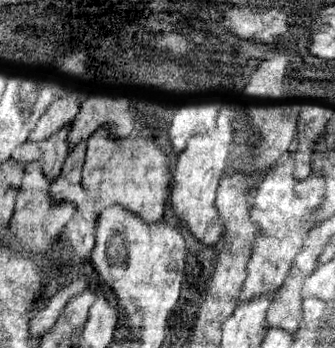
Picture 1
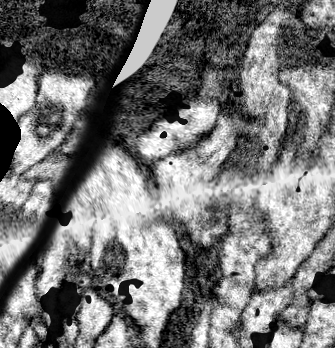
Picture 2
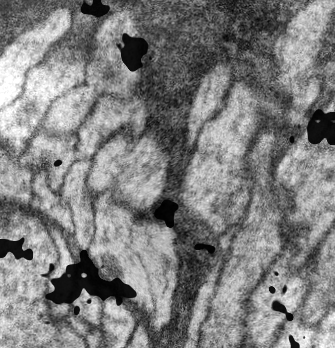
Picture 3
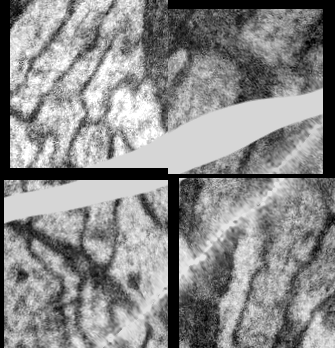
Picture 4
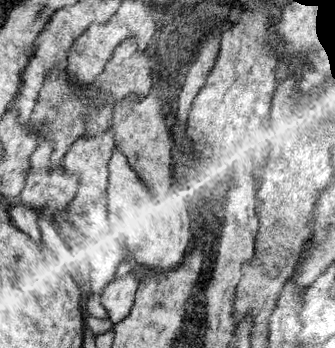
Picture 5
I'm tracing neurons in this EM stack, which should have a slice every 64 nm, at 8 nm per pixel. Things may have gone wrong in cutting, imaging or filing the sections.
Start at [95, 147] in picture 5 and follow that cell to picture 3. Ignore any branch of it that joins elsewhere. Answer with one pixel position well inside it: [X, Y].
[74, 190]

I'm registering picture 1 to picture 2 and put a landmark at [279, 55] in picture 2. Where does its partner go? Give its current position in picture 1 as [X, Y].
[296, 80]

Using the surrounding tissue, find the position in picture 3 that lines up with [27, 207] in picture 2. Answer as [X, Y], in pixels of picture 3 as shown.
[30, 211]

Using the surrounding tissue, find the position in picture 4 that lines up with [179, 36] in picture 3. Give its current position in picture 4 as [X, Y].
[166, 21]

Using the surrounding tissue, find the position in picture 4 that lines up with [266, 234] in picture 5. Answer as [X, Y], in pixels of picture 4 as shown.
[287, 246]

